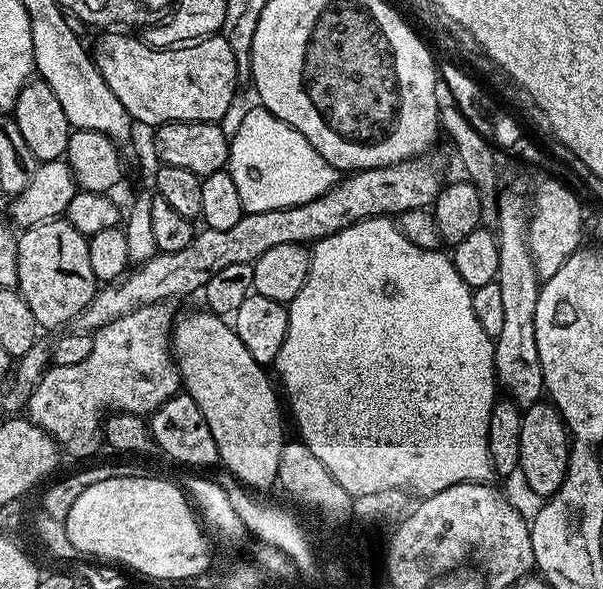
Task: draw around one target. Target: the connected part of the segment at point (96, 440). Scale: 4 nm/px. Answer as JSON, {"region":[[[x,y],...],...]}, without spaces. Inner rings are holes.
{"region":[[[167,303],[135,308],[114,322],[95,329],[90,354],[74,366],[52,366],[45,371],[26,401],[27,419],[50,434],[65,453],[72,456],[92,456],[102,448],[102,425],[113,412],[133,412],[139,416],[151,414],[171,396],[181,391],[180,370],[172,354],[174,315]]]}

